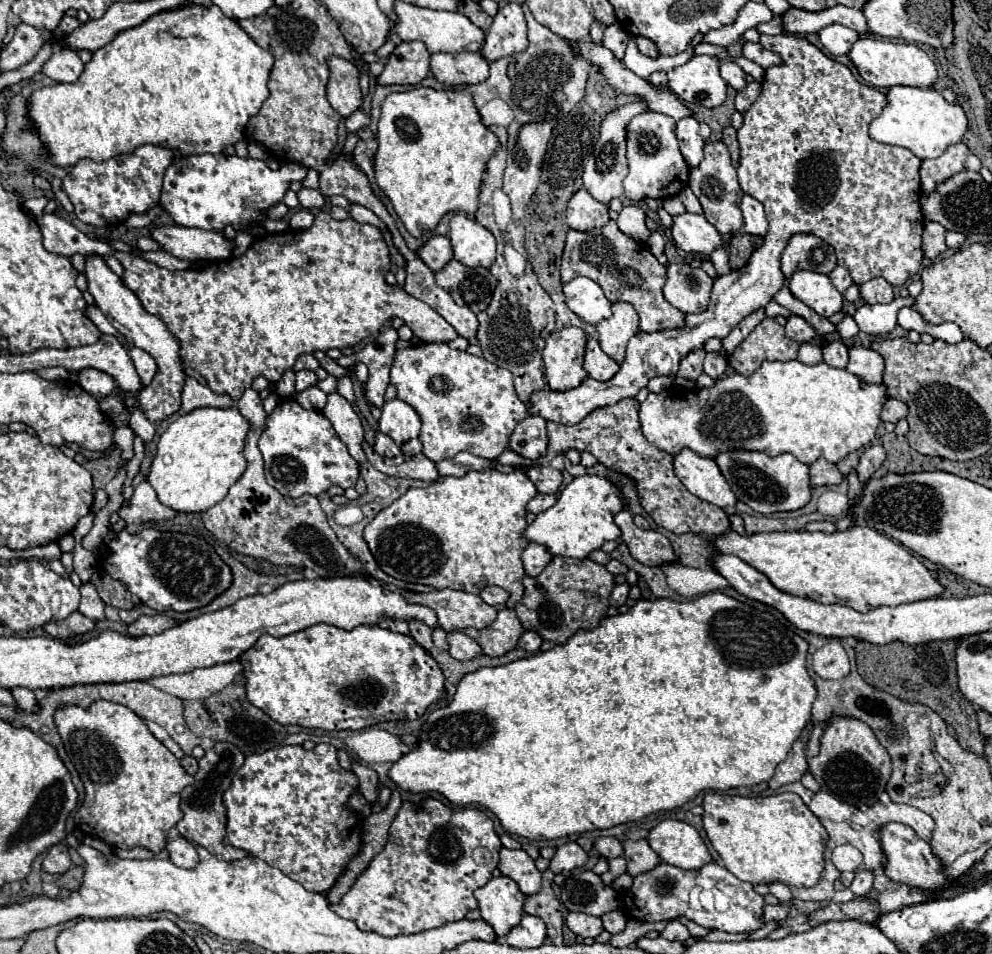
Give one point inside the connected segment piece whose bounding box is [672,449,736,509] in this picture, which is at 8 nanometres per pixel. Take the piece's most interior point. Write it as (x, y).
(701, 476)

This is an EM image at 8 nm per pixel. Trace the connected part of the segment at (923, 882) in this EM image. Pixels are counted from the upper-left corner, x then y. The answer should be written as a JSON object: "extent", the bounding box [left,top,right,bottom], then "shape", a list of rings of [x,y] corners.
{"extent":[880,823,948,891],"shape":[[[900,823],[884,825],[884,829],[880,829],[880,845],[882,845],[882,851],[886,855],[884,873],[886,873],[888,879],[904,883],[908,887],[930,889],[930,891],[936,891],[936,889],[940,889],[948,883],[944,879],[942,869],[940,869],[938,857],[932,853],[930,845],[914,833],[912,827],[906,827],[906,825],[900,825]]]}

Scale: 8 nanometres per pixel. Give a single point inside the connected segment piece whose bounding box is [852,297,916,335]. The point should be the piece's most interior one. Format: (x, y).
(875, 319)

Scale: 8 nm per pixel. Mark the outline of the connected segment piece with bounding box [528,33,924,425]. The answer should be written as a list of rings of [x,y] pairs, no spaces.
[[[780,33],[776,37],[760,35],[760,45],[768,51],[778,53],[782,63],[766,69],[762,91],[754,105],[744,113],[744,123],[738,129],[738,179],[742,191],[750,193],[766,209],[768,233],[764,235],[762,245],[752,253],[744,269],[730,271],[714,281],[708,309],[696,315],[686,315],[686,327],[634,335],[628,341],[626,359],[620,363],[620,371],[610,381],[602,383],[588,377],[576,389],[544,389],[532,393],[528,405],[528,411],[532,415],[540,415],[546,421],[554,423],[576,425],[598,407],[614,405],[622,399],[634,397],[656,375],[674,377],[678,371],[678,363],[686,353],[702,347],[710,337],[724,339],[740,323],[740,319],[748,317],[760,307],[766,307],[774,293],[784,285],[784,275],[780,271],[780,255],[794,233],[814,233],[828,245],[832,245],[838,255],[838,265],[846,267],[854,283],[858,285],[874,277],[884,277],[890,285],[904,285],[906,279],[920,269],[924,259],[920,249],[924,217],[920,213],[918,203],[922,161],[914,153],[908,153],[908,149],[878,143],[868,135],[868,125],[880,115],[880,109],[888,105],[886,95],[876,91],[874,87],[856,81],[846,65],[828,59],[816,45],[812,45],[804,37],[788,33]]]

